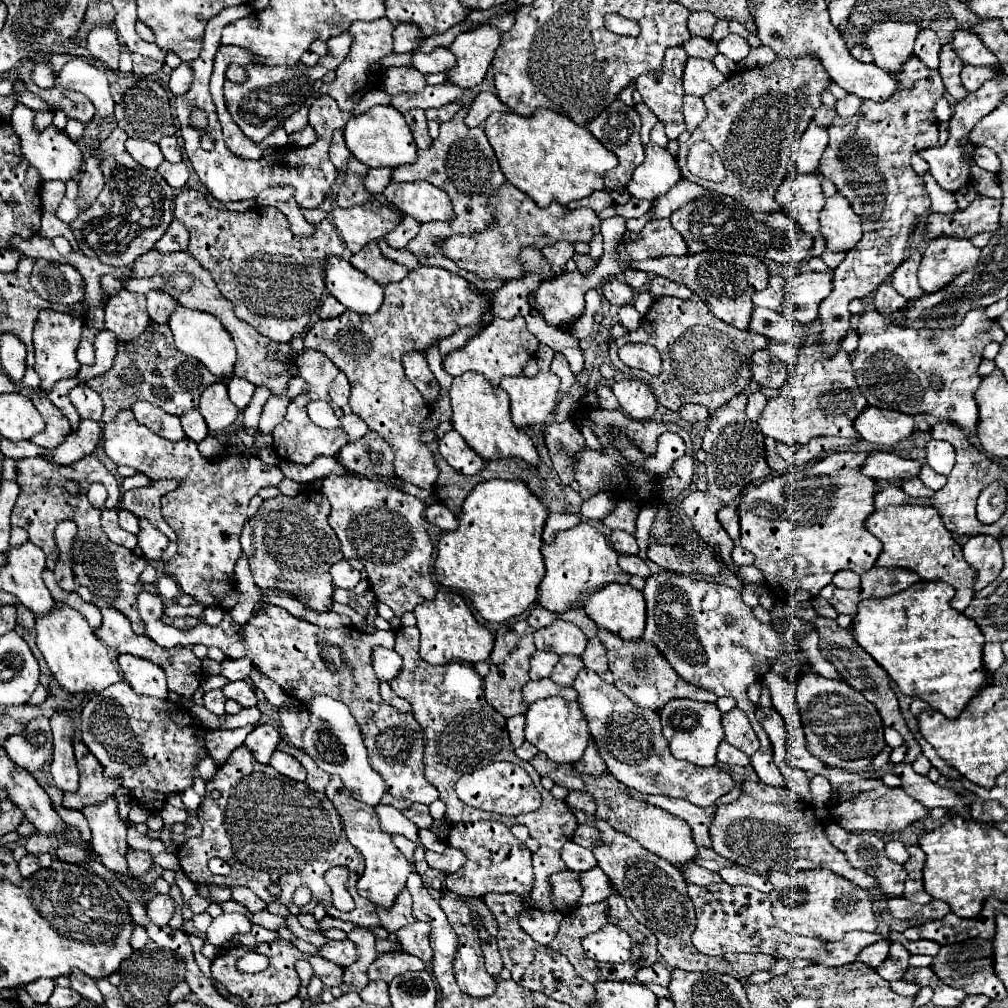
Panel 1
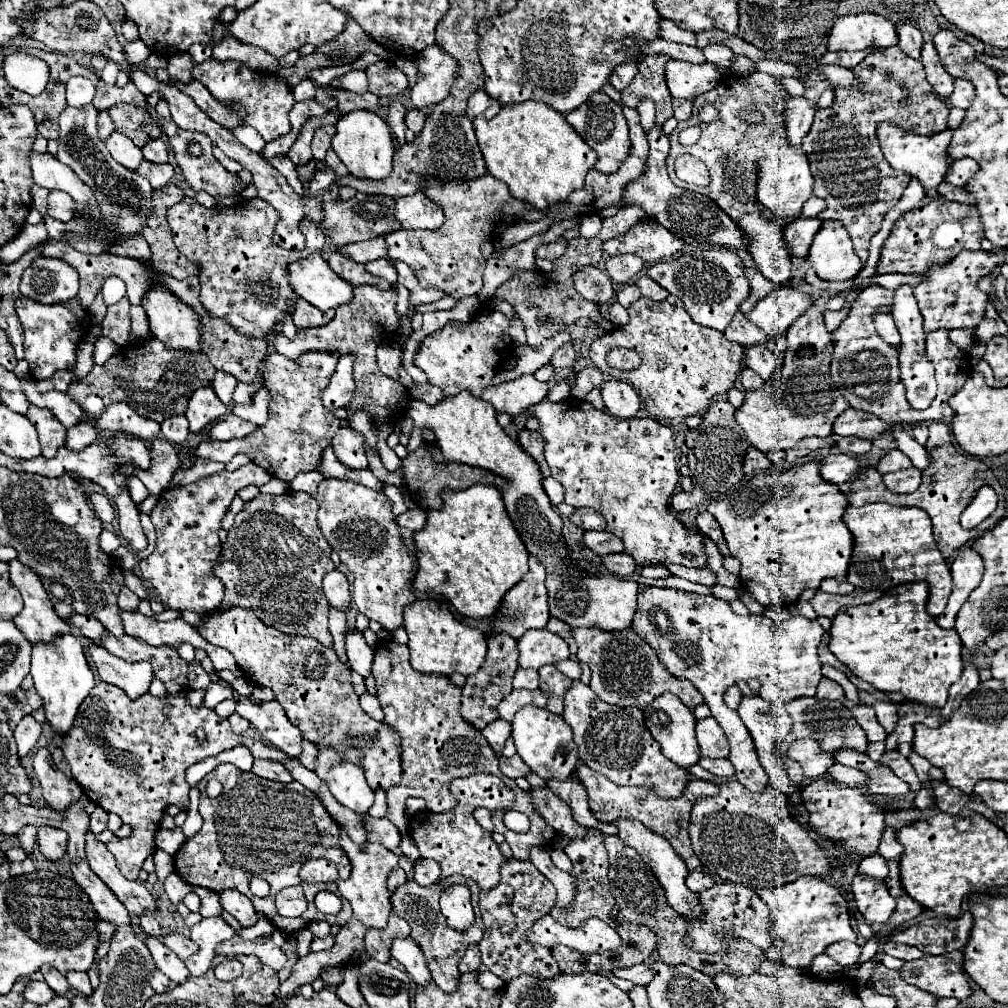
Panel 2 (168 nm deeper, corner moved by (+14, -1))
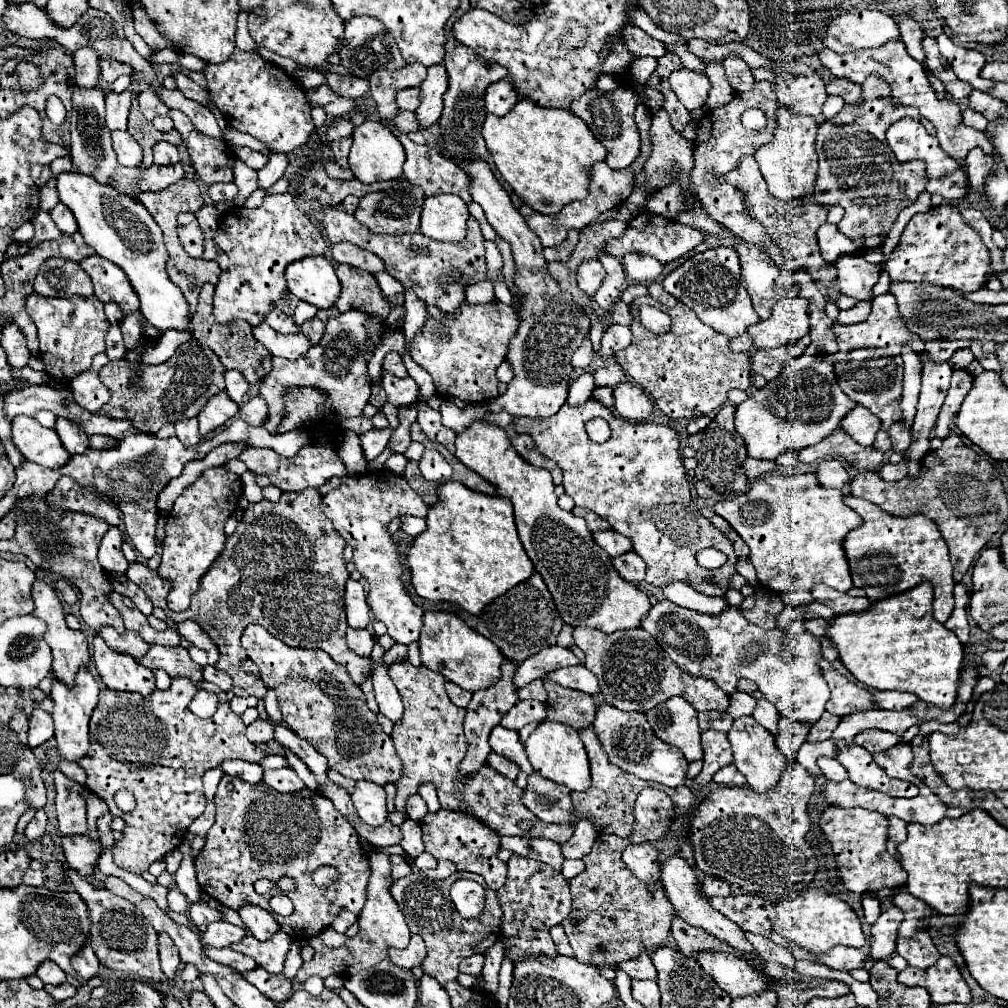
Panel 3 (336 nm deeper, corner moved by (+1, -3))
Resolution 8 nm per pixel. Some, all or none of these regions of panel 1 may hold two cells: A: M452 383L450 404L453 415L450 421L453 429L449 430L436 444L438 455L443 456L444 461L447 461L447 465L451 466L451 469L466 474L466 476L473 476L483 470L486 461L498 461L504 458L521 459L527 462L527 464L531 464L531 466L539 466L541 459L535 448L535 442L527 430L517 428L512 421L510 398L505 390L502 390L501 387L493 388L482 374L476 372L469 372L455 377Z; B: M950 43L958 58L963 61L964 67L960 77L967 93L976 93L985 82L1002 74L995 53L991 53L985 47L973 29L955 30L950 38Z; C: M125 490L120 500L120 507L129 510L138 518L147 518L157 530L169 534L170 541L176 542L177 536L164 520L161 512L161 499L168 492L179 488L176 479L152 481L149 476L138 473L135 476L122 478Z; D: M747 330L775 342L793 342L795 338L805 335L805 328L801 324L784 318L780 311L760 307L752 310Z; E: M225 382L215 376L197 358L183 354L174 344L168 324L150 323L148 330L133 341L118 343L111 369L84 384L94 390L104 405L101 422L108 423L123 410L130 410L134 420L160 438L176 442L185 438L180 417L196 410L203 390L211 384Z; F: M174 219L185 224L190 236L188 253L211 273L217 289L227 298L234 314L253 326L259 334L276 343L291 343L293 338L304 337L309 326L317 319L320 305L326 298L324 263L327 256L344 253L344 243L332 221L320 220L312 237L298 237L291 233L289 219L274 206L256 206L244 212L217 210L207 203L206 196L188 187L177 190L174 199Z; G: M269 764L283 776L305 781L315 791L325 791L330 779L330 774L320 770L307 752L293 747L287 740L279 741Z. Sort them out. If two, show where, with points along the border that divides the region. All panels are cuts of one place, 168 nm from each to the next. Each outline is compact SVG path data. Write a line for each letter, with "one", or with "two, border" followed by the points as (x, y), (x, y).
A: two, border (452, 430), (454, 429), (485, 461)
B: two, border (964, 65), (988, 65), (992, 69), (994, 76)
C: two, border (151, 480), (149, 485), (125, 491)
D: one
E: two, border (130, 409), (137, 400), (143, 400), (153, 403), (168, 413), (179, 417)
F: one
G: two, border (277, 749), (290, 754), (300, 764), (306, 774), (304, 780)

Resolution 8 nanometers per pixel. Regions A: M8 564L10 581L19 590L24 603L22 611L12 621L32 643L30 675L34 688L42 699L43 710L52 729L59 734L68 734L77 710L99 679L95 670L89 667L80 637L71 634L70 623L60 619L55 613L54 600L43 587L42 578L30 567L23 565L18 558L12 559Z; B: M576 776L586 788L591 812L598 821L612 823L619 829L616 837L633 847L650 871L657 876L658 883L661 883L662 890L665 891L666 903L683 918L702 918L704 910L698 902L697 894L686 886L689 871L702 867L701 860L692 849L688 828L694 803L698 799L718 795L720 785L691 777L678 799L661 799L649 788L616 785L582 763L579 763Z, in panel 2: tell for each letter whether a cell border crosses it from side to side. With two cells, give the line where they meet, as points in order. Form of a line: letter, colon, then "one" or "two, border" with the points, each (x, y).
A: two, border (69, 632), (57, 634), (47, 641), (32, 643)
B: two, border (611, 822), (618, 817), (634, 818), (642, 822), (665, 837), (690, 870)

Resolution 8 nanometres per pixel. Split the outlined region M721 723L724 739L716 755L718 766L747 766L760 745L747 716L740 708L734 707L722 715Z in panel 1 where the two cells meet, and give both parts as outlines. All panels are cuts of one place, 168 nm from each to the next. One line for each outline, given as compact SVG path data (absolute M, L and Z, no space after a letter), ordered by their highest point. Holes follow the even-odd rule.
M734 707L731 711L722 715L721 723L723 726L724 740L736 749L752 756L759 749L759 740L755 731L748 722L747 716L740 709Z
M726 740L721 741L717 751L716 760L718 766L737 765L745 767L750 764L750 756L728 744Z

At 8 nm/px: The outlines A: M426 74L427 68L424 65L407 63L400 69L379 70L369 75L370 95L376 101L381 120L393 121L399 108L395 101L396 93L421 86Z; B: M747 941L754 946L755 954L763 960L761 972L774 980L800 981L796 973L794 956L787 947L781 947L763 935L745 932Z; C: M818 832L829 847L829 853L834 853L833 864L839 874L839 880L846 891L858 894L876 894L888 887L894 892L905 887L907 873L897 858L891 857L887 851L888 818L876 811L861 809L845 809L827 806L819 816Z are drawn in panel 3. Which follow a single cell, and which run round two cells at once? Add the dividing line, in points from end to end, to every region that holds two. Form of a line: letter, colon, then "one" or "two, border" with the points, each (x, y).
A: one
B: one
C: one

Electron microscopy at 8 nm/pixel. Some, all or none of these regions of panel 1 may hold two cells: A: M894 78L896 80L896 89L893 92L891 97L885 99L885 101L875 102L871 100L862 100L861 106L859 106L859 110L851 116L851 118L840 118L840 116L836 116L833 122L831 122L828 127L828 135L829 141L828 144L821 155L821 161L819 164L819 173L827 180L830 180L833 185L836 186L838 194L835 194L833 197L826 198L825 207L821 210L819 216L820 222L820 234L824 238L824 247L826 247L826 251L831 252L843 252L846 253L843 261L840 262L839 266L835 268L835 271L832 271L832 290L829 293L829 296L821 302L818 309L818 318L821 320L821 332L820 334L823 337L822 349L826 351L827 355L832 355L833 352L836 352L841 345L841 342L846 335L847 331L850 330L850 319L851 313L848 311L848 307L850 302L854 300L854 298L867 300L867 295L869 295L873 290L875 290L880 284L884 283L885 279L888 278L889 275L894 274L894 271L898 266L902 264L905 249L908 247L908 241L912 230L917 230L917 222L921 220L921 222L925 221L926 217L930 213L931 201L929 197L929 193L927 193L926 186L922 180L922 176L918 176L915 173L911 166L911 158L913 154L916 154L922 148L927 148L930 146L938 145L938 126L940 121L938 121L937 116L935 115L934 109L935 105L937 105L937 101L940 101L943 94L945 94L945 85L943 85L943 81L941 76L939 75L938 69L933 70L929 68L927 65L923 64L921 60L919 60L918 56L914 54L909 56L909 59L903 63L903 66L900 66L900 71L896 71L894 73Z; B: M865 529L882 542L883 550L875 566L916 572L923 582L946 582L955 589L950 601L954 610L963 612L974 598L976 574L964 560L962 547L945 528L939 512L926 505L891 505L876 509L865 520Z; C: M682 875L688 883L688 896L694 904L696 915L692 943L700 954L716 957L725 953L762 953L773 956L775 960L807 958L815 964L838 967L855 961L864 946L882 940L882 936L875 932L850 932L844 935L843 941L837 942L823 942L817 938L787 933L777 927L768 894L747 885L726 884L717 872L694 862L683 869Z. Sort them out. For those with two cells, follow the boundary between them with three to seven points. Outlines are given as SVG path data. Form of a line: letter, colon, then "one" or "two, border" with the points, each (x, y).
A: two, border (838, 194), (848, 202), (860, 220), (862, 230), (861, 239), (858, 244), (846, 253)
B: one
C: two, border (722, 882), (705, 886), (688, 883)

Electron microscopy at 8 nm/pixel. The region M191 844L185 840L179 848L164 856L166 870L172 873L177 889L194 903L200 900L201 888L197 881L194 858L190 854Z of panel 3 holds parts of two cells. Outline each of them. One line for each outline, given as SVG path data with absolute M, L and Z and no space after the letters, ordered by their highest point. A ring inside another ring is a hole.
M187 840L180 845L179 850L182 853L183 861L173 877L177 889L187 897L190 903L194 903L200 900L201 888L197 881L194 858L190 854L190 845Z
M179 848L170 851L170 853L164 856L164 862L166 862L167 866L165 871L169 871L169 873L172 873L172 875L174 875L176 871L178 871L182 861L183 856Z

